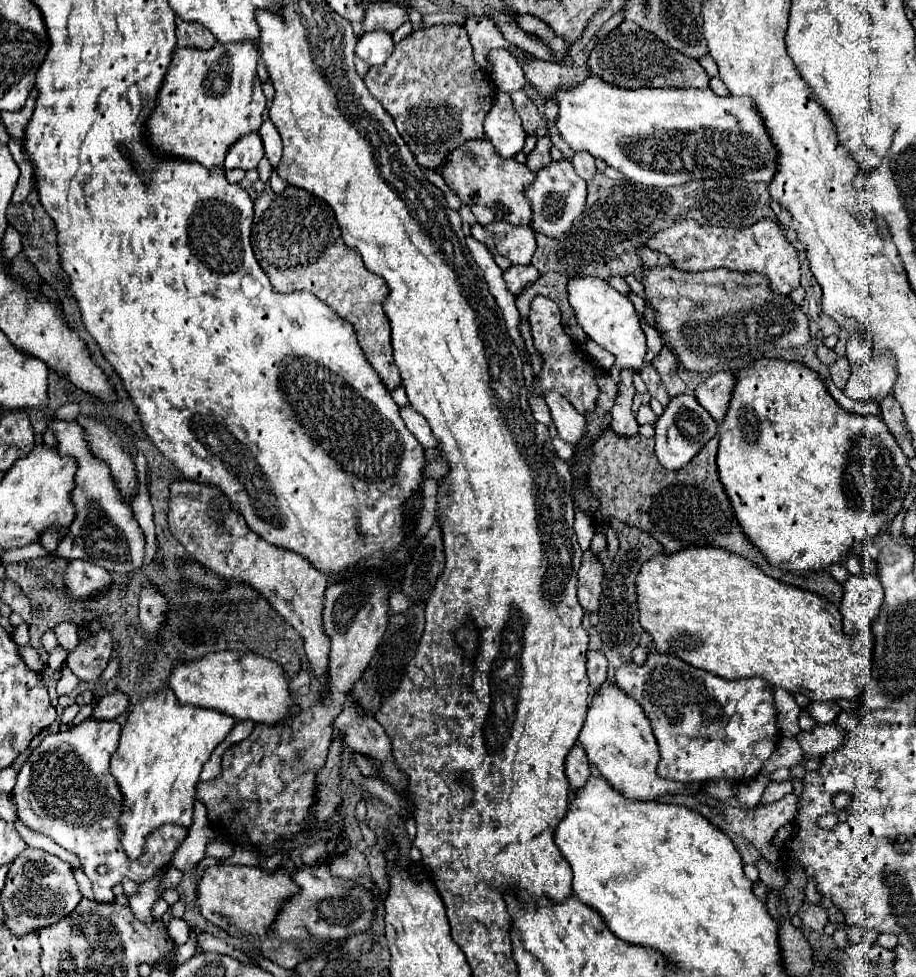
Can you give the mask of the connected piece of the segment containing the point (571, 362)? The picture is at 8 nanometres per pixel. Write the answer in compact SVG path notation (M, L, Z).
M535 297L531 303L529 325L531 325L535 349L539 349L545 357L539 377L535 377L535 391L539 395L545 395L545 391L559 391L579 413L593 411L595 399L599 395L599 387L595 383L595 373L585 359L581 359L577 353L573 353L573 343L563 331L561 313L559 313L557 303L553 303L547 297Z

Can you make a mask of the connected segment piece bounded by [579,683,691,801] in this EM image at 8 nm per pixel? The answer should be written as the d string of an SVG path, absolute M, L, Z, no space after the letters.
M603 685L591 699L585 725L579 733L579 743L585 749L589 763L597 765L599 773L627 799L631 801L655 801L661 795L689 795L691 789L685 783L669 783L661 779L657 771L659 751L651 725L631 697L619 691L615 685Z

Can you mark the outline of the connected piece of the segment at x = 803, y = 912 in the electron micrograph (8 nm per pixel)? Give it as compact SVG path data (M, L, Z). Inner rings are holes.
M803 901L803 903L801 903L797 915L801 917L801 921L803 921L807 927L811 927L811 929L815 929L815 931L823 931L825 923L829 921L825 907L813 905L813 903L809 903L809 901Z

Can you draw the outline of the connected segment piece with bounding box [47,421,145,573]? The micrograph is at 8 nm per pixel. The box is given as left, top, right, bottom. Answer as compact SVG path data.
M51 421L49 429L59 441L59 453L75 457L79 469L75 475L75 489L71 493L73 503L77 507L77 517L71 525L69 535L59 543L57 551L47 555L57 555L63 559L87 559L115 573L129 573L133 569L139 569L143 565L145 555L143 531L135 521L131 507L125 505L123 499L119 499L119 491L113 485L107 465L91 457L91 451L87 451L89 447L83 439L83 427L73 421Z

